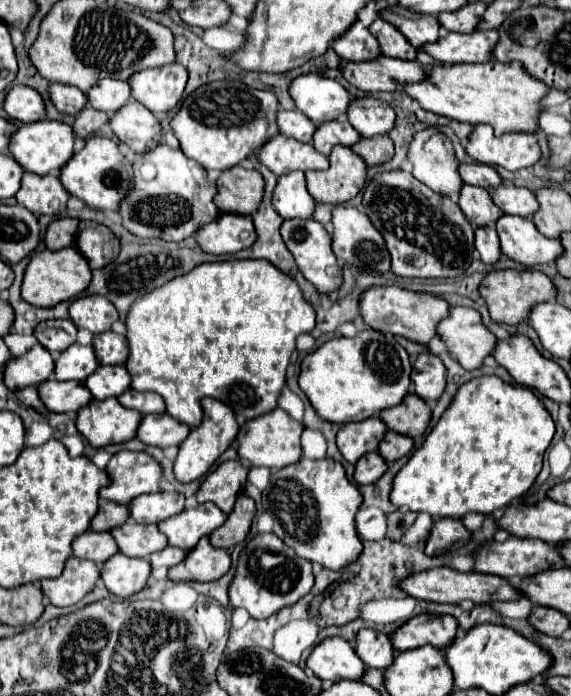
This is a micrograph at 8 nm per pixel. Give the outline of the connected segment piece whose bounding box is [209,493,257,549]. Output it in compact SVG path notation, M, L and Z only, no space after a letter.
M239 495L237 503L235 503L235 511L227 517L227 521L213 531L213 535L209 535L211 545L219 547L219 549L229 549L241 541L247 539L253 517L255 517L255 501L249 495Z

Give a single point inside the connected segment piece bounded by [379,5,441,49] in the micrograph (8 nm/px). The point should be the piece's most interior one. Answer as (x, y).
(419, 29)

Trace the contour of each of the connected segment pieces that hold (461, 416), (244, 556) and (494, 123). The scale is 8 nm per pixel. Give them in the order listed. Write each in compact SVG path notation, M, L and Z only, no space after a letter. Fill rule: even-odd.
M495 375L471 379L459 387L453 403L431 429L421 449L417 449L407 465L395 475L391 503L413 513L429 513L433 519L463 519L467 513L491 515L497 509L505 509L513 499L523 497L531 489L553 435L555 423L531 389L513 387Z
M259 533L257 537L253 537L251 541L247 541L247 545L243 547L241 555L239 555L239 565L237 565L237 573L235 579L229 587L229 601L231 607L243 607L251 613L253 619L267 619L271 615L275 615L277 611L281 611L283 607L289 607L293 603L297 603L299 599L303 599L305 595L309 595L309 591L313 589L313 573L311 573L311 563L297 557L275 533ZM263 553L271 553L271 555L281 555L281 563L271 567L271 569L261 569L259 567L259 555ZM251 559L255 559L255 567L251 569Z
M495 59L487 63L465 63L465 65L431 65L427 69L427 79L423 83L399 85L411 99L415 99L423 109L457 119L461 123L487 123L497 135L527 131L535 133L537 115L541 113L539 101L549 91L549 87L525 73L523 65L499 63Z

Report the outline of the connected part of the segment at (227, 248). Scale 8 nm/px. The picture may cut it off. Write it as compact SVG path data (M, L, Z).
M221 213L215 221L199 227L197 243L205 253L231 255L257 241L253 219L247 215Z

